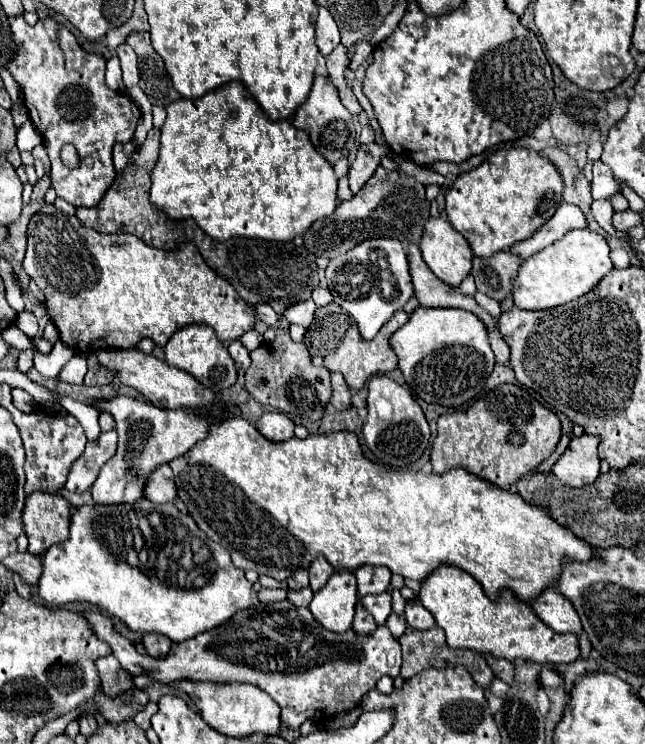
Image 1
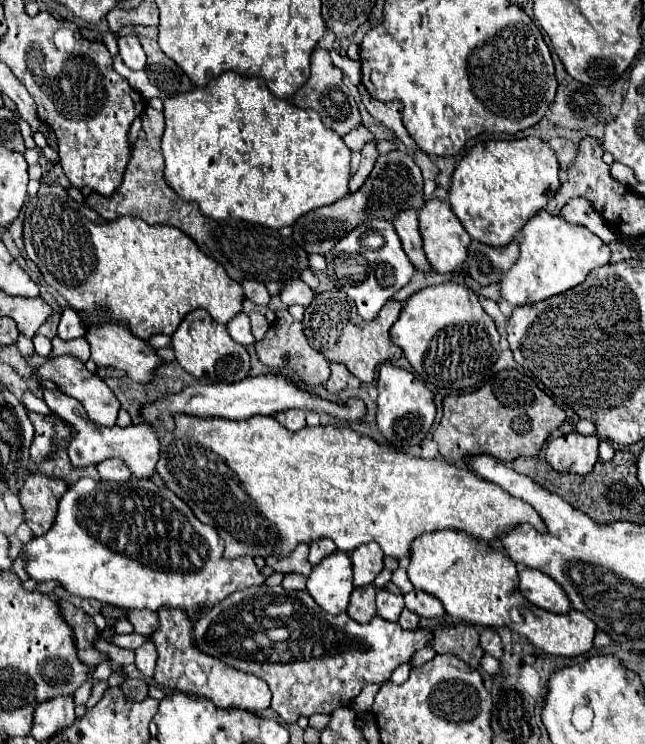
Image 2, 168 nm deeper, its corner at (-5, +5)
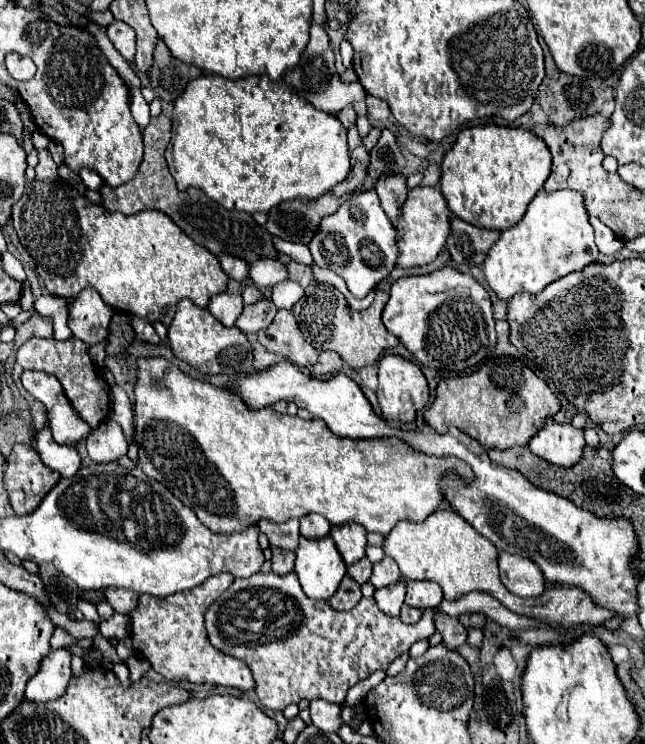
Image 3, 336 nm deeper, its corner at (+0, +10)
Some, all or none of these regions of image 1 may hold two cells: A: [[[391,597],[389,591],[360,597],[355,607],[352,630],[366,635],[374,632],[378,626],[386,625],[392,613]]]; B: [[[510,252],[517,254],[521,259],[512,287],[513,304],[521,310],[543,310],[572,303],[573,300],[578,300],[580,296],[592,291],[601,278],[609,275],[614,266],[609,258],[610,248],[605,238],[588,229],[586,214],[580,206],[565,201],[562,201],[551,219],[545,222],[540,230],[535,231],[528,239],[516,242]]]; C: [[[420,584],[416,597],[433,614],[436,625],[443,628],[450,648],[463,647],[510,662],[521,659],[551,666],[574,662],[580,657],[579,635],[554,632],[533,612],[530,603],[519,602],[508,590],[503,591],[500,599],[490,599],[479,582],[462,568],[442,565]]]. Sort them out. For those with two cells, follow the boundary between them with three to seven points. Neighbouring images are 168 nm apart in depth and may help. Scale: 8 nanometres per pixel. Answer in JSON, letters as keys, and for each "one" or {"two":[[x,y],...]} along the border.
{"A":{"two":[[360,600],[361,605],[378,625]]},"B":{"two":[[587,229],[571,229],[559,239],[521,259]]},"C":"one"}

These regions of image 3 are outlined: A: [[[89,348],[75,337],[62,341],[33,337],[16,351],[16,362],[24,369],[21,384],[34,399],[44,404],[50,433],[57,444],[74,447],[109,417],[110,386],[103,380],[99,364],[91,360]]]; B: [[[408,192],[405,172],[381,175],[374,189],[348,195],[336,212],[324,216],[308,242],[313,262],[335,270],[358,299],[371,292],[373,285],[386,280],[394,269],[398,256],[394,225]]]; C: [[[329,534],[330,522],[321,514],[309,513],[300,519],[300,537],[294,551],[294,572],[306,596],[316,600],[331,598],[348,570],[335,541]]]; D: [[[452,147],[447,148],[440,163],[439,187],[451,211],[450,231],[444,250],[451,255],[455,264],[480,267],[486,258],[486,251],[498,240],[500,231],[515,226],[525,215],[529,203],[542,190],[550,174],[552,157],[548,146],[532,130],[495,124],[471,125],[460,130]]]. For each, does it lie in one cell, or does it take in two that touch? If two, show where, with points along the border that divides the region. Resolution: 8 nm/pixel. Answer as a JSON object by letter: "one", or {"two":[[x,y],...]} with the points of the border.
{"A":{"two":[[24,370],[36,369],[50,373],[60,383],[61,391],[71,409],[91,429]]},"B":{"two":[[374,188],[384,213],[394,222]]},"C":{"two":[[300,535],[310,537],[324,537],[328,535]]},"D":{"two":[[451,213],[474,225],[499,231]]}}

